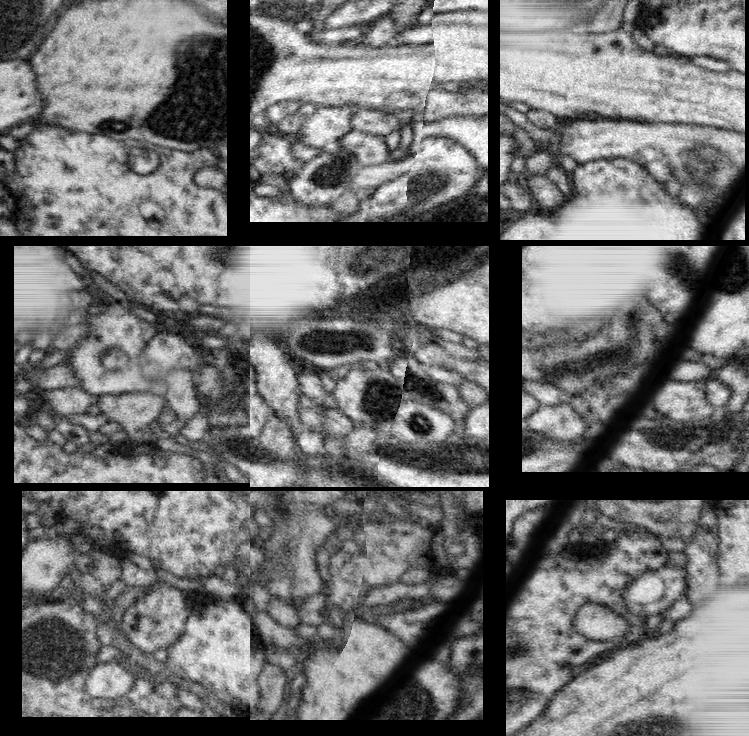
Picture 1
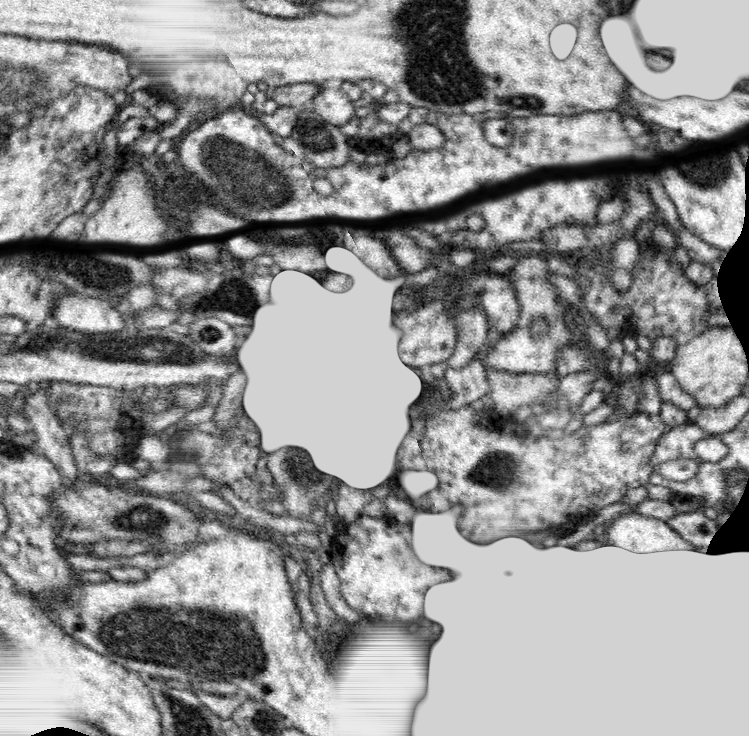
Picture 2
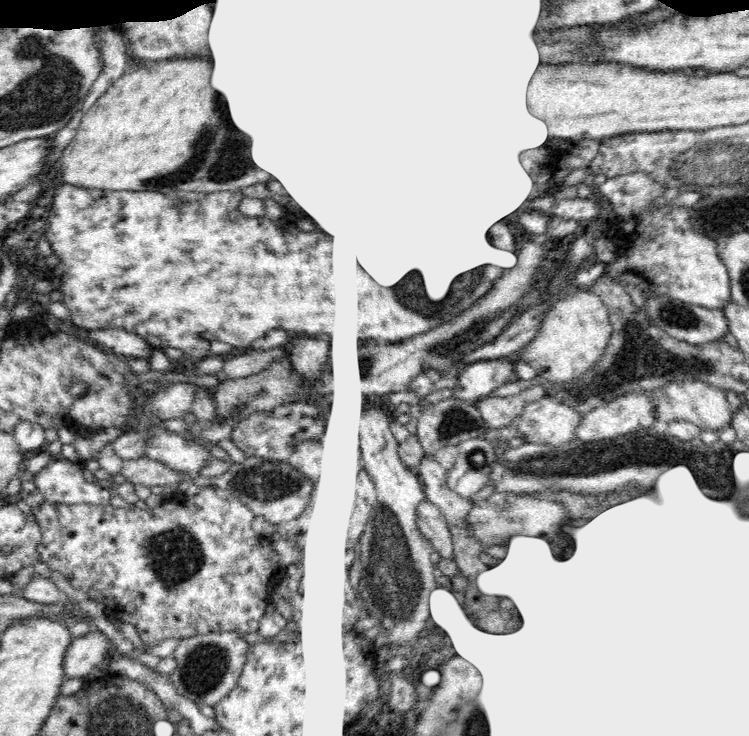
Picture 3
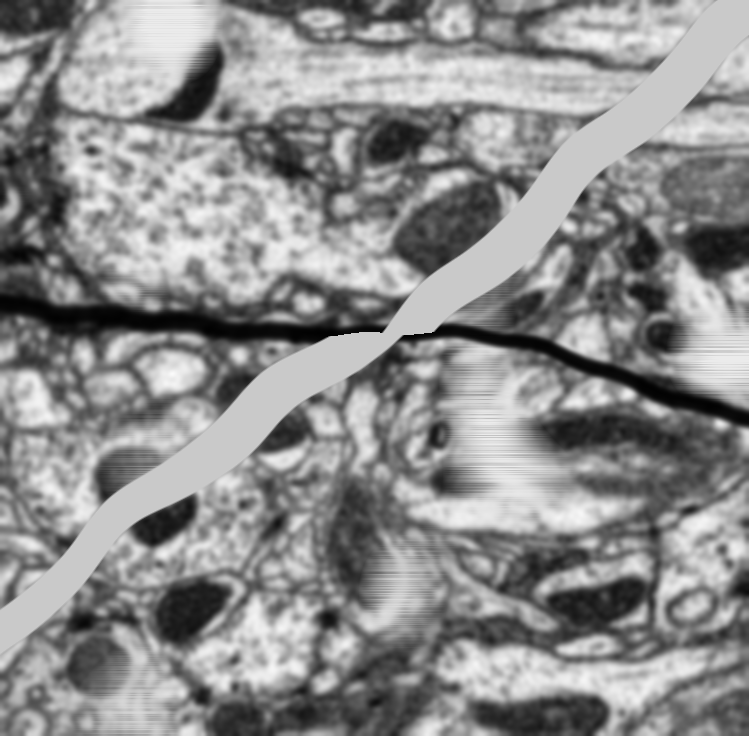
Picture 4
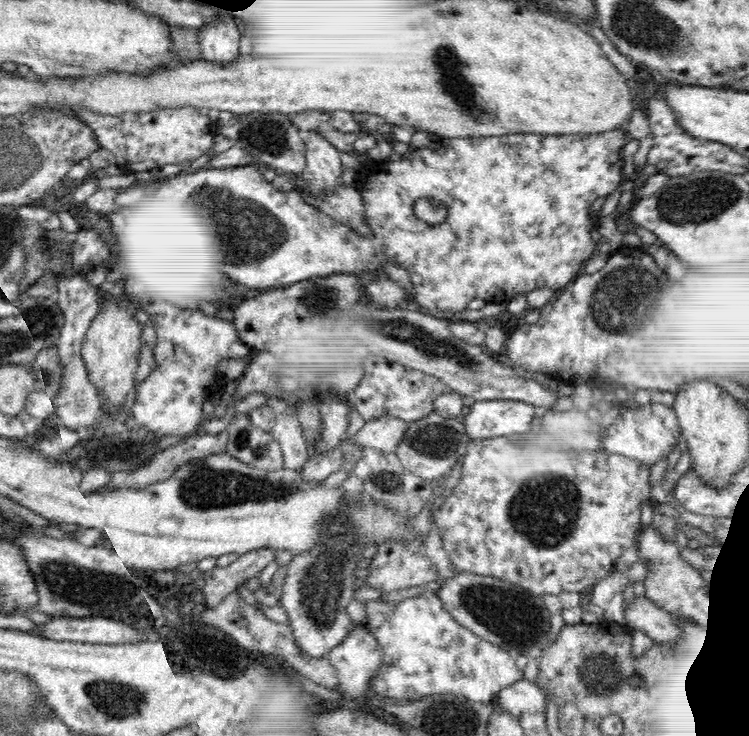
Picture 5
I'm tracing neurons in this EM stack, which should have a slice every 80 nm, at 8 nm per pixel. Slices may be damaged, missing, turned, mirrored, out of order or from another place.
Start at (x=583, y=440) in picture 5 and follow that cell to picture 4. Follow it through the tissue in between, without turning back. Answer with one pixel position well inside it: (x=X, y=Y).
(x=103, y=390)

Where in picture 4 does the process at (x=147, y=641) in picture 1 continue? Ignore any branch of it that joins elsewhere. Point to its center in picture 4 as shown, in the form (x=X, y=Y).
(x=186, y=612)

